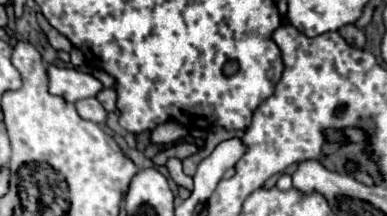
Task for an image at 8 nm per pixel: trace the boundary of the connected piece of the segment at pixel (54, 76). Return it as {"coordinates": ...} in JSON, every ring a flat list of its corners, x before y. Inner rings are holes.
{"coordinates":[[50,64,48,88,50,88,50,94,56,94,66,102,78,102,82,98,96,96,102,90,102,84,92,74]]}

